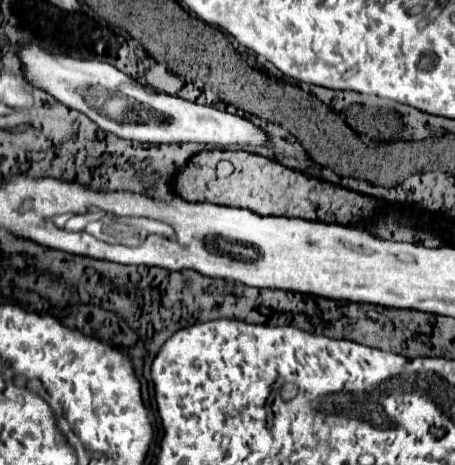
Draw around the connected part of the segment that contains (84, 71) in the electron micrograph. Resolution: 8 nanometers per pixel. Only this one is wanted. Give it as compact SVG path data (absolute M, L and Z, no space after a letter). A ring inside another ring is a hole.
M25 45L21 51L21 61L25 77L53 95L59 103L85 113L103 131L115 133L123 139L143 141L143 143L209 143L209 145L247 145L271 149L273 141L265 129L253 121L219 111L215 107L199 105L183 97L173 97L153 91L129 75L121 73L117 67L103 61L81 61L65 55L51 55L39 45Z

